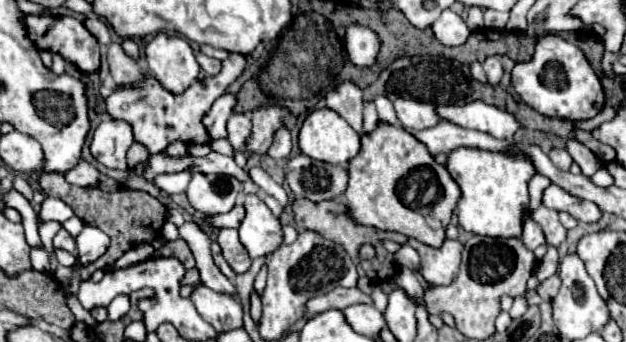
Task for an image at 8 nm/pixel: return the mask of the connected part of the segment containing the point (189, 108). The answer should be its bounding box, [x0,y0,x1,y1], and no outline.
[107,54,247,154]

